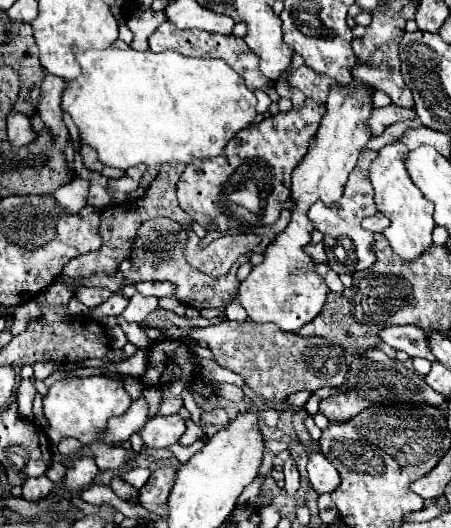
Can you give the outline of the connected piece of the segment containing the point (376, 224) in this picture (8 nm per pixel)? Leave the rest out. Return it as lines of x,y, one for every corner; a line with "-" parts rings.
376,213
376,215
366,217
366,219
362,221
362,227
368,229
368,231
374,231
374,233
382,233
388,225
390,225
390,219
384,217
382,213

